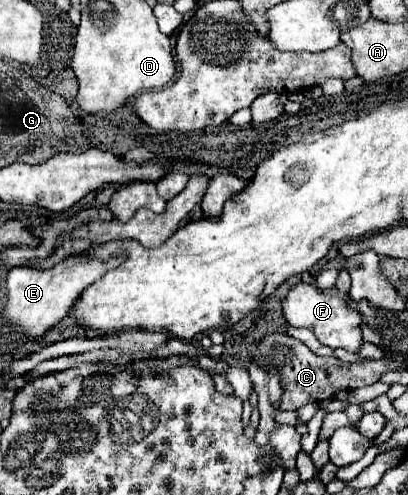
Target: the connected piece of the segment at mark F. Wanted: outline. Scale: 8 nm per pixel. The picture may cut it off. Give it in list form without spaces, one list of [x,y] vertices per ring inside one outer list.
[[[300,283],[300,285],[290,289],[288,297],[282,303],[282,309],[284,309],[284,317],[286,317],[288,325],[310,329],[316,335],[316,339],[330,349],[342,347],[348,353],[356,353],[364,343],[362,331],[360,331],[362,315],[356,309],[350,309],[346,305],[346,299],[338,297],[338,293],[334,289],[332,291],[320,291],[318,287]]]

